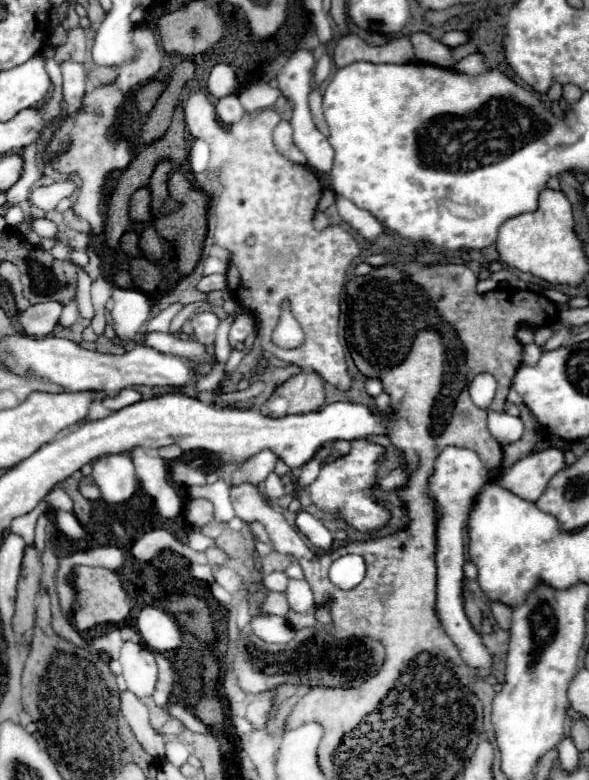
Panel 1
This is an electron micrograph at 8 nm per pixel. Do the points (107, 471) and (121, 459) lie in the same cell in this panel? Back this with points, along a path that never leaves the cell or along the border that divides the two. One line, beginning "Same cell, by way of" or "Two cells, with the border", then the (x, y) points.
Same cell, by way of (114, 467)

